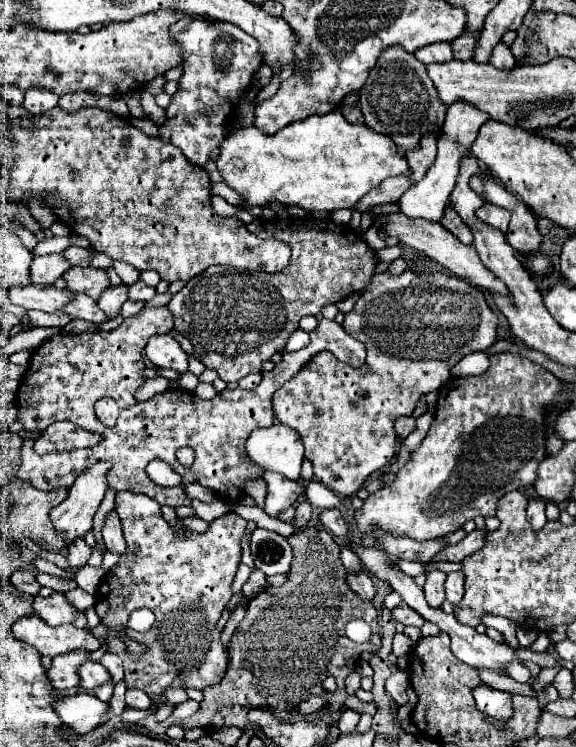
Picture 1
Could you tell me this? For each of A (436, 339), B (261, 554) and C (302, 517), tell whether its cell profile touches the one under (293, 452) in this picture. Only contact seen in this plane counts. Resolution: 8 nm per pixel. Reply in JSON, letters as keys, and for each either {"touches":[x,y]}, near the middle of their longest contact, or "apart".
{"A":{"touches":[297,433]},"B":"apart","C":"apart"}

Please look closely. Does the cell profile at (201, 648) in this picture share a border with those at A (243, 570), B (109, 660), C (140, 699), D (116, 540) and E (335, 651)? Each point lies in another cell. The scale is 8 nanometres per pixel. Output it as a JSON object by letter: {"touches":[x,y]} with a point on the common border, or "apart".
{"A":{"touches":[234,578]},"B":{"touches":[121,661]},"C":{"touches":[142,690]},"D":{"touches":[122,532]},"E":{"touches":[223,674]}}

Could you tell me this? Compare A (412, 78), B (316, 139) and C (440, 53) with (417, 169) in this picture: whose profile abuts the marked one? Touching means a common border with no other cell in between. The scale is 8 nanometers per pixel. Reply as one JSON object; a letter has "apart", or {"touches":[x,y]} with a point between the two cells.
{"A":{"touches":[420,139]},"B":{"touches":[407,163]},"C":"apart"}

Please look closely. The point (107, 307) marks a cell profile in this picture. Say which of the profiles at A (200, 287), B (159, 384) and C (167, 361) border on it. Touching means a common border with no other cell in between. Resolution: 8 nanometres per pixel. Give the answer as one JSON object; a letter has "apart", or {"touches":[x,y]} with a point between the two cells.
{"A":"apart","B":"apart","C":"apart"}

